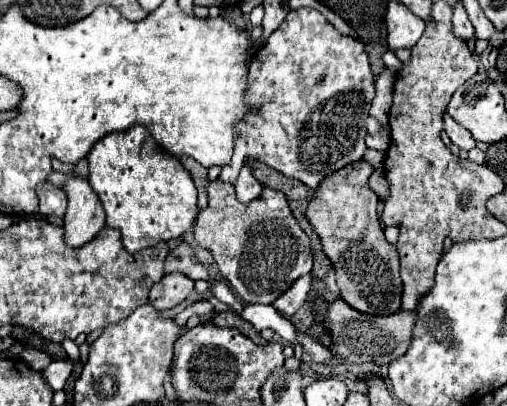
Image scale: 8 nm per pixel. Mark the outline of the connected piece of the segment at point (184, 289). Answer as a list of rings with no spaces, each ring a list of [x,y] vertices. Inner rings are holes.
[[[168,273],[150,291],[150,305],[158,311],[180,305],[194,291],[194,279],[184,273]]]

